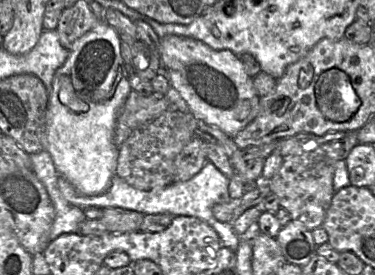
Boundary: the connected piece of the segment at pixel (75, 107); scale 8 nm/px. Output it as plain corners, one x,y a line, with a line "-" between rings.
106,22
100,23
94,29
77,39
71,49
65,63
57,69
52,82
52,91
48,95
47,117
46,117
46,148
50,154
58,174
64,176
80,193
84,195
97,195
104,192
116,174
119,147
114,142
115,126
119,111
123,107
129,93
132,91
128,77
132,66
124,63
121,56
121,38
117,31

